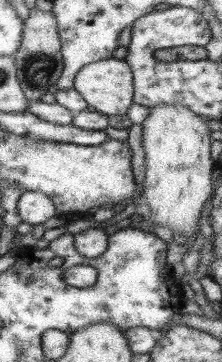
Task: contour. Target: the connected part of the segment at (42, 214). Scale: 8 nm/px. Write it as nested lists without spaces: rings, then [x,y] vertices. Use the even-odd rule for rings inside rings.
[[[25,192],[22,194],[19,198],[17,209],[22,222],[32,226],[44,224],[58,215],[51,199],[37,192]]]

